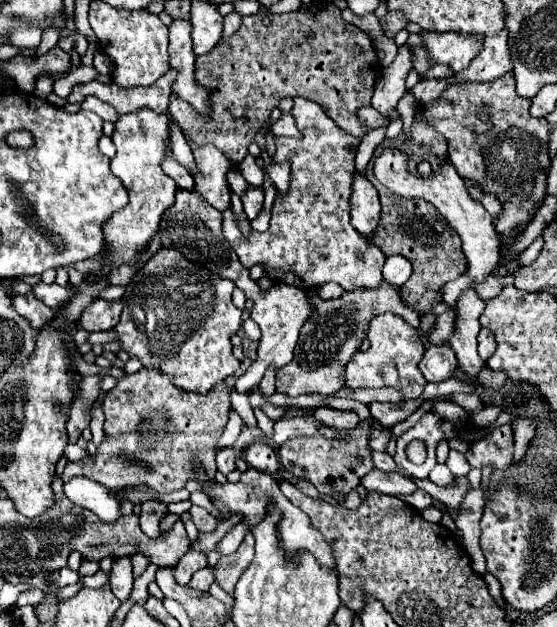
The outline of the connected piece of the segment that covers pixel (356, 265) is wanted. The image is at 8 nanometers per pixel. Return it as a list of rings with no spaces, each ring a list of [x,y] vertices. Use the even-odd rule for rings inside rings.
[[[295,98],[291,114],[297,120],[299,138],[275,138],[273,162],[291,162],[291,182],[287,192],[277,192],[273,218],[267,232],[251,230],[243,236],[231,208],[223,212],[223,236],[245,268],[263,264],[265,276],[273,284],[315,290],[321,284],[337,282],[345,290],[377,288],[385,254],[361,236],[349,222],[349,194],[355,174],[355,148],[361,142],[343,132],[319,104]]]

